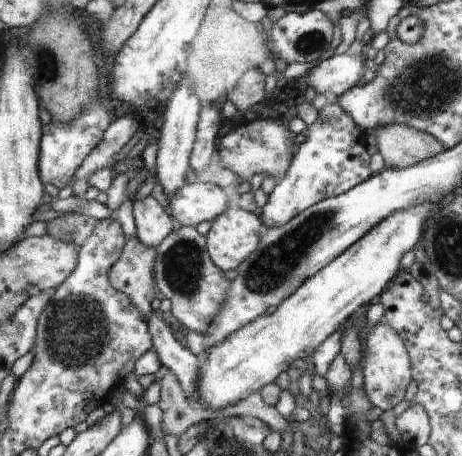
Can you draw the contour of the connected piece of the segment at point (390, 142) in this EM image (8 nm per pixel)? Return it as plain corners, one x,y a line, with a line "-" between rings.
403,124
382,125
372,133
385,168
411,167
444,152
435,136

